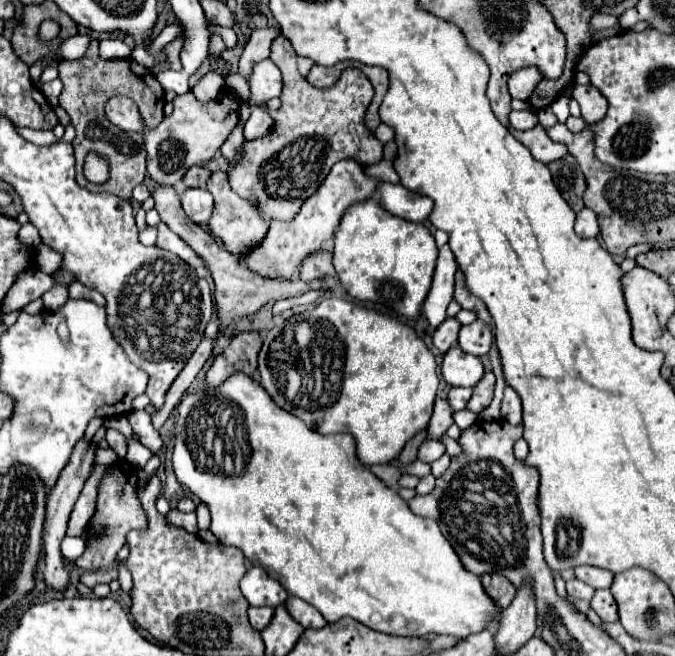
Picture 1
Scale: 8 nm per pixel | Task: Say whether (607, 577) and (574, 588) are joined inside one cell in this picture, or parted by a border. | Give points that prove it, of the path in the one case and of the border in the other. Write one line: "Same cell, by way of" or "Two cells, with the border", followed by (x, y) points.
Two cells, with the border (572, 576), (577, 577), (579, 580), (582, 580), (583, 582), (585, 582), (585, 584), (589, 584), (589, 586), (592, 586), (595, 589)

